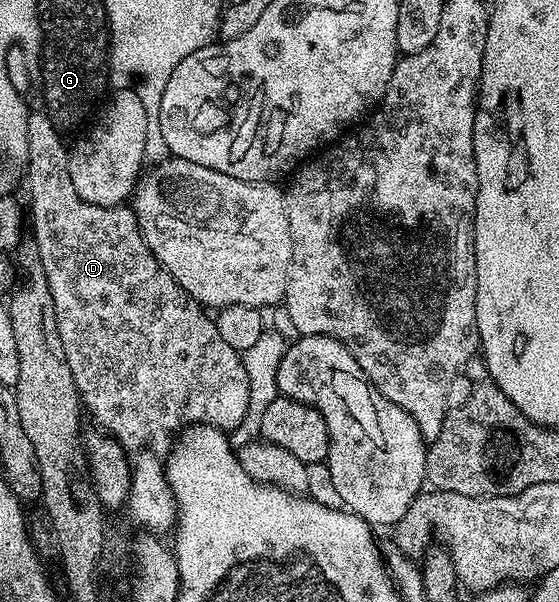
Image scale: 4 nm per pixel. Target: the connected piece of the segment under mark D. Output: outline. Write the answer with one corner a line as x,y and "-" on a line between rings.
33,111
28,117
28,163
26,165
26,184
28,180
28,200
32,203
32,212
30,208
30,232
36,235
36,240
34,240
34,246
38,250
40,255
40,261
42,262
42,270
46,270
46,282
50,286
50,294
54,298
54,314
58,318
58,334
62,338
62,350
66,350
66,362
70,362
70,374
74,374
74,382
76,383
76,389
80,392
80,402
81,405
101,424
103,431
107,435
111,436
113,440
117,440
121,446
126,450
151,450
153,452
163,453
165,450
171,449
174,441
177,439
179,433
183,432
185,428
194,424
209,424
215,428
221,430
231,430
236,428
240,422
245,418
247,414
247,408
250,406
250,381
246,376
246,369
243,366
243,358
241,353
234,350
234,346
229,346
223,339
222,334
218,334
218,326
216,325
215,319
205,309
201,304
189,296
186,290
182,290
182,286
178,286
178,282
174,282
174,278
167,270
165,270
162,265
158,262
158,258
154,256
150,250
150,246
144,241
144,236
140,233
140,227
136,221
136,213
132,211
131,207
128,206
117,206
114,208
107,208
106,206
94,206
90,202
86,202
82,198
78,198
78,194
74,190
74,186
70,182
68,177
68,153
69,149
64,148
61,133
58,132
55,126
52,124
50,118
43,111
36,112

